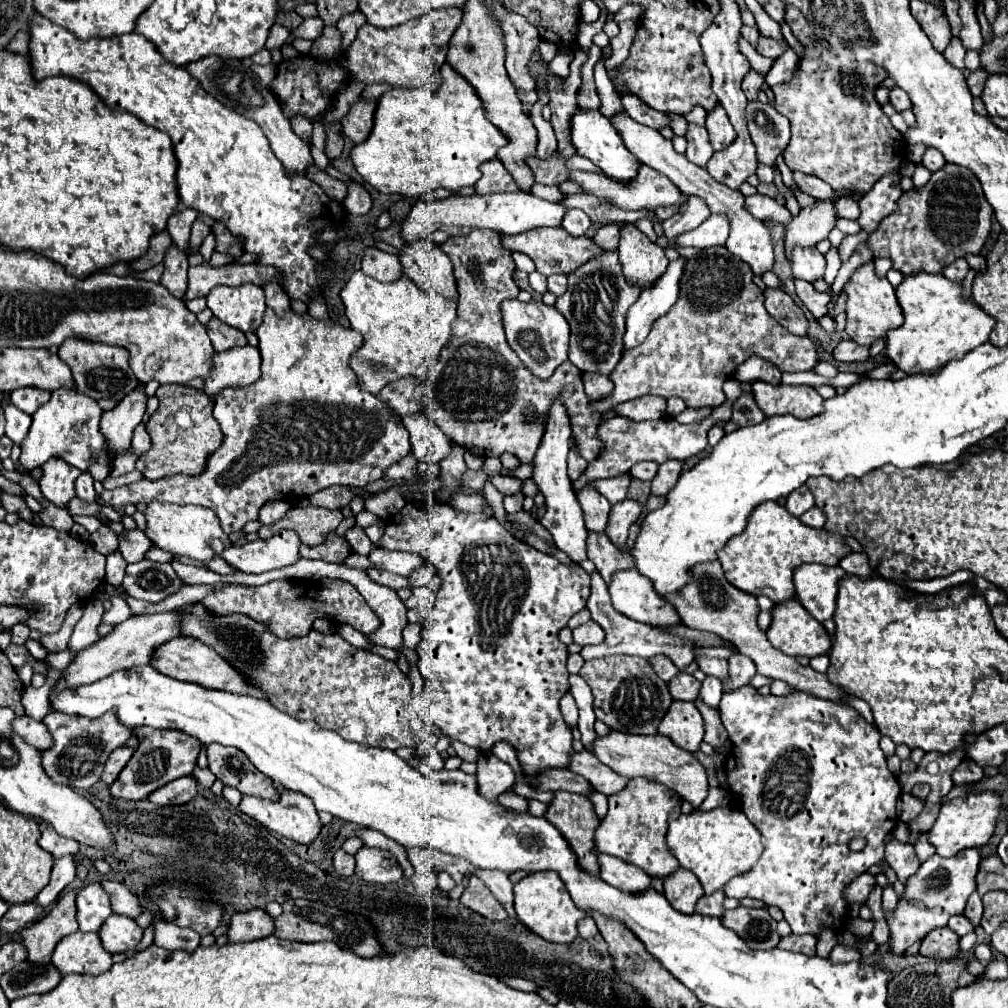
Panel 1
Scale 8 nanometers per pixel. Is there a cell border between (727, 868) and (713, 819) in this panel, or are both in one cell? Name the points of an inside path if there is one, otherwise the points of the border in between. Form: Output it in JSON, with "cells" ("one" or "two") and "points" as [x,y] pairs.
{"cells":"one","points":[[726,862]]}

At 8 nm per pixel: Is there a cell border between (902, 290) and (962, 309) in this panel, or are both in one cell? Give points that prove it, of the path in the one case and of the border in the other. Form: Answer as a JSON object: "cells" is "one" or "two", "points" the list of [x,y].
{"cells":"one","points":[[925,303]]}

